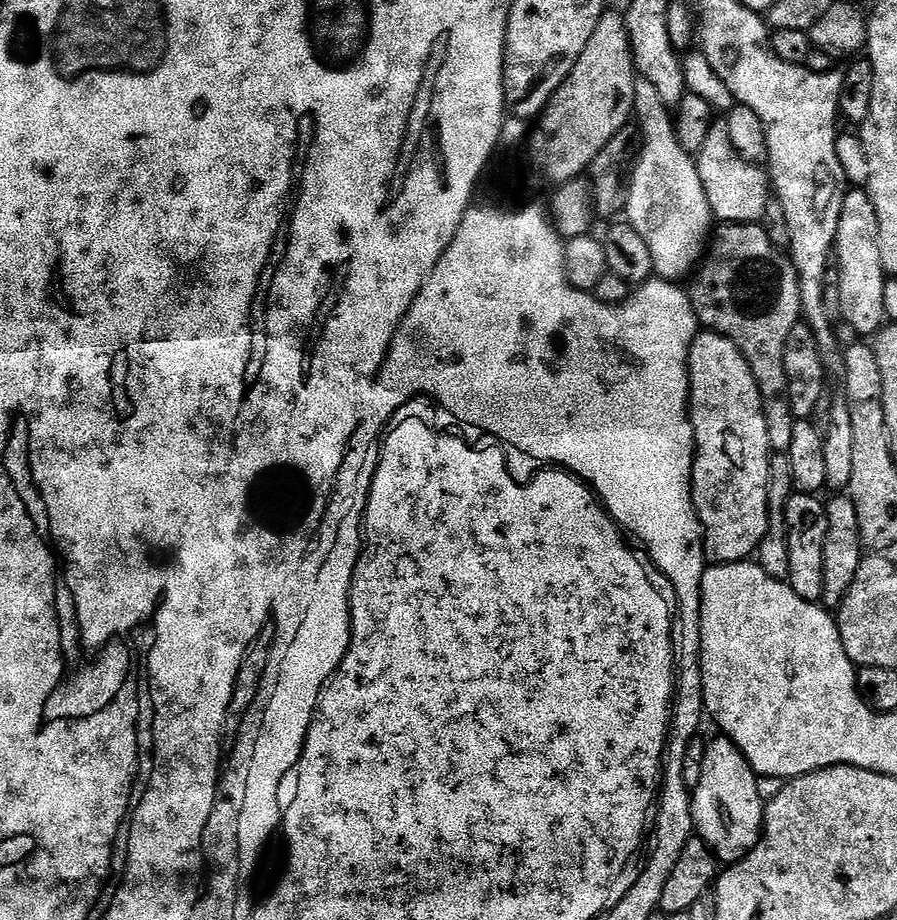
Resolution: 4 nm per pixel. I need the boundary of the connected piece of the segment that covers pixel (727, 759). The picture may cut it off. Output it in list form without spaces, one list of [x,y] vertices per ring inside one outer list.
[[[720,734],[717,737],[717,740],[709,739],[704,745],[702,778],[692,792],[692,823],[695,835],[704,841],[717,861],[724,866],[735,866],[760,843],[762,829],[766,824],[766,800],[760,797],[761,781],[747,758],[727,736]]]

